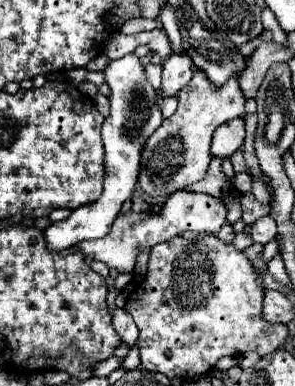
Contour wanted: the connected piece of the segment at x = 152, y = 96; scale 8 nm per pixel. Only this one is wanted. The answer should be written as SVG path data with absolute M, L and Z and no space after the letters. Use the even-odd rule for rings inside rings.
M129 53L121 59L111 61L103 73L105 73L105 83L109 85L109 91L111 91L109 93L111 111L101 125L101 137L105 145L103 193L97 201L75 209L65 221L51 223L45 229L47 249L51 251L61 251L87 239L101 239L109 233L113 221L117 219L121 211L121 205L127 199L131 199L135 191L139 169L141 169L141 153L145 149L145 143L163 121L161 111L157 107L157 91L149 85L145 77L145 67L135 53Z

